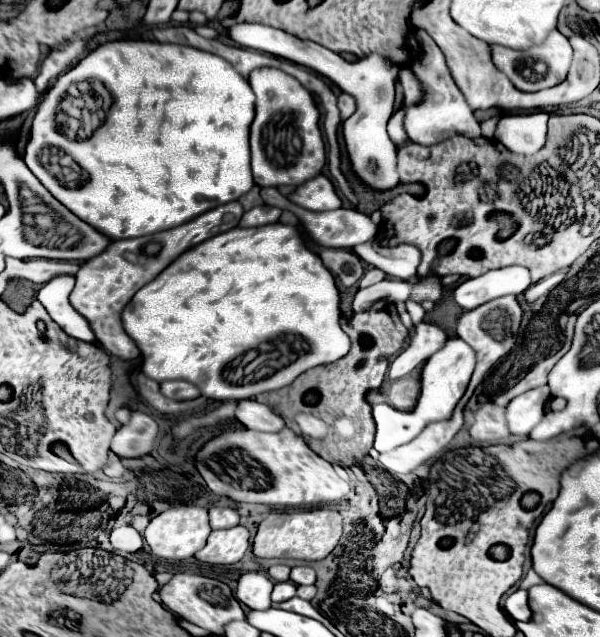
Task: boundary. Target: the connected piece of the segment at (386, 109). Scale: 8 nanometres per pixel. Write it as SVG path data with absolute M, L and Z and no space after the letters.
M257 22L235 24L229 28L229 36L239 46L261 50L261 52L267 52L273 56L281 56L289 62L307 66L307 68L315 70L317 74L331 80L343 92L351 94L357 102L357 110L343 122L343 134L345 134L345 146L347 146L353 170L365 184L369 184L375 190L389 190L389 188L397 186L397 182L399 182L397 148L389 140L387 122L393 112L395 84L399 80L399 72L403 70L401 64L395 64L381 54L369 54L357 62L347 62L339 54L335 54L315 42L301 40L283 30L277 30L277 28L271 28L265 24L257 24Z

